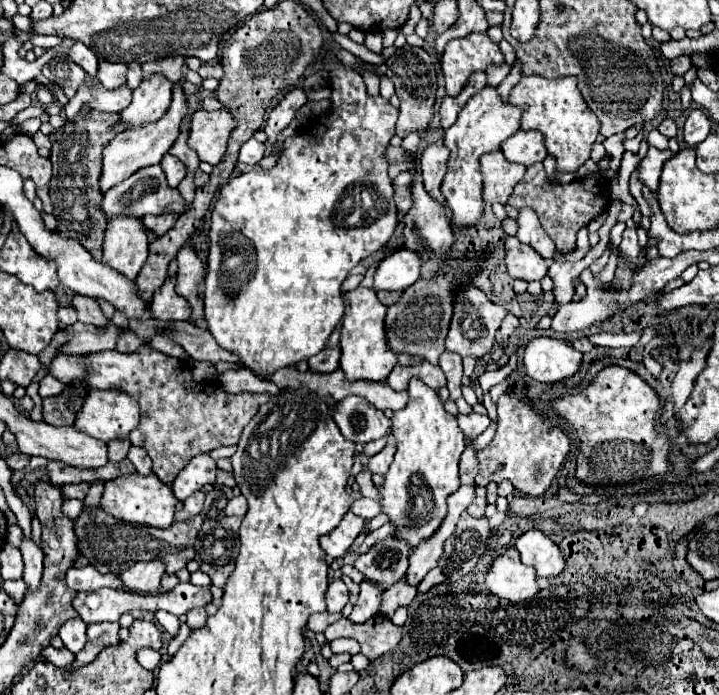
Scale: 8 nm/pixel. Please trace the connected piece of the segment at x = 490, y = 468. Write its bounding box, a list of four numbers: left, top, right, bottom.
[476,391,568,497]

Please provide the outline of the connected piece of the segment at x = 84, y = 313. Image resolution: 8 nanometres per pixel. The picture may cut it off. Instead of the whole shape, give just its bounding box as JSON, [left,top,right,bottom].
[72,295,108,327]

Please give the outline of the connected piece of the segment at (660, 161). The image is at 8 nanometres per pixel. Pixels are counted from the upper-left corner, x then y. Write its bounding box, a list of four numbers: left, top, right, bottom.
[638,147,672,193]

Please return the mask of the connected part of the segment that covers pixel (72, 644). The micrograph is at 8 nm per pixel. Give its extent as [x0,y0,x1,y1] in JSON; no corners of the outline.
[60,617,86,653]

